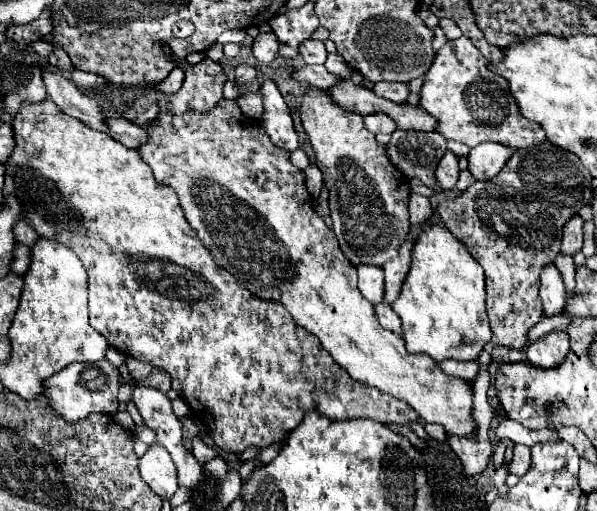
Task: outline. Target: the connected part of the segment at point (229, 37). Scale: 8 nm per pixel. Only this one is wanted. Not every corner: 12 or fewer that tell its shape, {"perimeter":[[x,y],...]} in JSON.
{"perimeter":[[226,31],[218,43],[244,43],[246,31]]}

